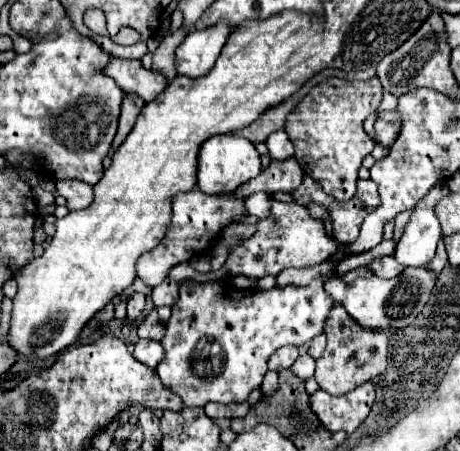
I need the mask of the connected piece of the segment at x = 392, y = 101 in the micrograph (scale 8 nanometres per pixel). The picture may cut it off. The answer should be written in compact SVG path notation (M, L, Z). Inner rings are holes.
M384 92L381 104L379 105L378 109L375 111L372 118L376 119L382 112L395 109L397 107L397 103L398 99L394 95Z

